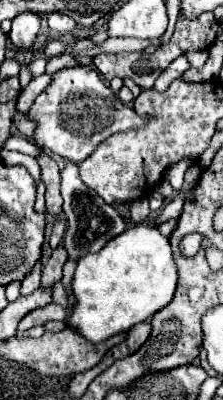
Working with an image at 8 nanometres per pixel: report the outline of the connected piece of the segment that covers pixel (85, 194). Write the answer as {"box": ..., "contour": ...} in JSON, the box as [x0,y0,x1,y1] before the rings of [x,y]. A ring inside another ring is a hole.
{"box":[61,162,127,322],"contour":[[[69,162],[63,172],[61,172],[61,196],[63,196],[63,214],[67,218],[67,232],[65,232],[65,238],[63,238],[63,244],[69,252],[69,260],[65,262],[63,266],[63,286],[65,286],[65,292],[67,292],[67,318],[65,322],[69,322],[69,316],[73,312],[73,292],[71,292],[71,278],[73,278],[73,272],[75,272],[75,264],[81,256],[89,254],[89,252],[99,252],[111,238],[115,238],[117,234],[121,234],[127,226],[125,226],[125,220],[117,214],[117,210],[109,204],[105,204],[105,200],[101,200],[93,190],[89,190],[85,184],[81,184],[81,178],[79,178],[79,166],[75,162]]]}

